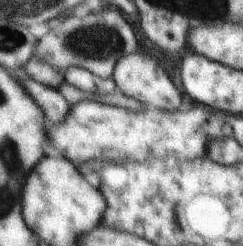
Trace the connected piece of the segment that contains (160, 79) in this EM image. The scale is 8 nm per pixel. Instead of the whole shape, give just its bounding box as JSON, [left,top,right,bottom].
[111,54,183,111]

